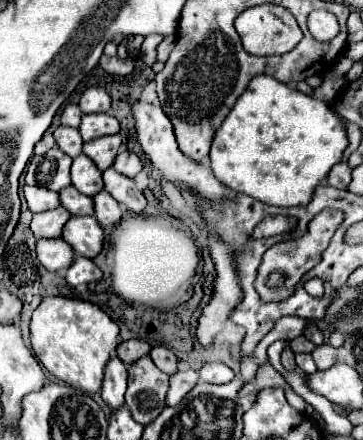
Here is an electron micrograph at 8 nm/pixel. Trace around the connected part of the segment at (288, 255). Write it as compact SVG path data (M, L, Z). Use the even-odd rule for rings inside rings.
M335 209L321 211L319 215L315 215L311 219L311 223L307 225L307 231L303 236L291 239L291 241L275 243L273 247L269 248L267 253L263 255L263 263L259 265L259 273L257 273L257 281L255 281L255 289L261 295L261 299L263 301L287 299L293 293L299 279L321 261L322 253L327 249L327 243L331 241L333 233L335 233L335 229L339 227L341 221L343 221L341 211L335 211ZM271 271L283 271L283 275L287 275L287 279L283 279L283 287L275 287L275 291L271 291L271 287L267 287L267 275L271 275Z

